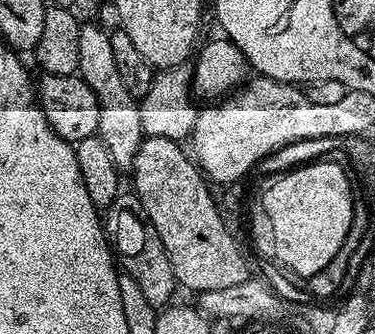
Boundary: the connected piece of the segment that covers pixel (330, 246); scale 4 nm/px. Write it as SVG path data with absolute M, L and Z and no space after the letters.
M323 158L319 164L306 162L301 167L275 175L269 182L271 184L262 196L262 208L266 211L267 222L270 223L270 236L274 239L272 248L278 255L278 264L282 268L291 268L302 278L309 278L312 274L324 270L324 266L328 266L328 262L336 258L340 246L344 246L344 238L348 238L356 207L351 177L340 165L334 164L329 158Z

